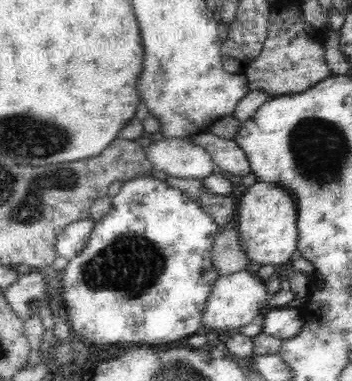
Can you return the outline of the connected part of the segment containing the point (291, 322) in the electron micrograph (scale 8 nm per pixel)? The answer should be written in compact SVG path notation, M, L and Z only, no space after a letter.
M273 307L264 313L262 332L282 340L289 339L301 331L303 322L297 307Z

